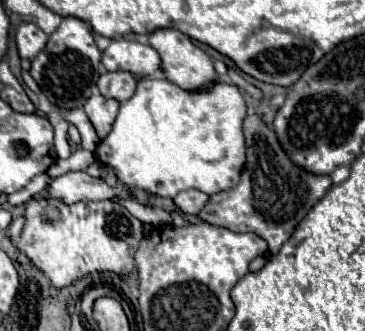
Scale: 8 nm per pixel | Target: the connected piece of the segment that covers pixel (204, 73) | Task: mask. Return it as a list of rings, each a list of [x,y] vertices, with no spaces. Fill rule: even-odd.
[[[159,28],[149,34],[149,46],[159,52],[161,70],[169,82],[173,82],[185,90],[201,90],[201,88],[209,88],[211,82],[217,80],[213,60],[201,48],[197,48],[191,42],[191,38],[185,36],[183,32],[175,30],[175,28]]]

